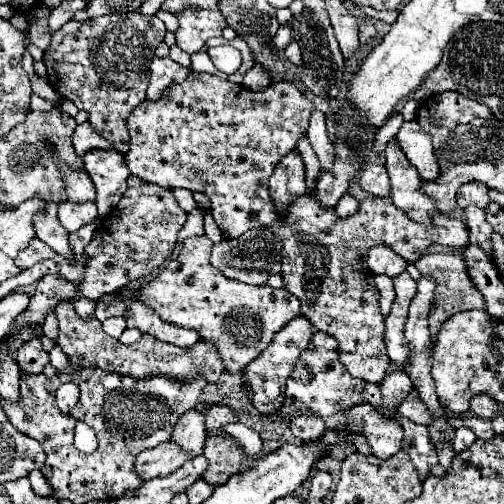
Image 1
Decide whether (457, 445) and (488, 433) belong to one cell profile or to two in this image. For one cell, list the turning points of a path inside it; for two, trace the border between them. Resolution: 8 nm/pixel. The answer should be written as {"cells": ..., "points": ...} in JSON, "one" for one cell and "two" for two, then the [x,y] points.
{"cells":"two","points":[[455,429],[461,427],[468,427],[470,430],[474,431],[474,434],[476,435],[476,438],[478,440]]}

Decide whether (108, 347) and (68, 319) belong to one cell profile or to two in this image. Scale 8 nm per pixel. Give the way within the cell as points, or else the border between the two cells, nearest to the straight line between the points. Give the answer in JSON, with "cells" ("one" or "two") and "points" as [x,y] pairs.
{"cells":"one","points":[[89,332]]}

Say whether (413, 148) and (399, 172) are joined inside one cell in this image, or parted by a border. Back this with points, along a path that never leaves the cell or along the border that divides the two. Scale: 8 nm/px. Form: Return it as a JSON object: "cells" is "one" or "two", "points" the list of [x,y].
{"cells":"two","points":[[394,139],[398,146],[400,146],[400,150],[404,151],[408,162],[411,162],[412,166],[415,166],[416,170],[418,170],[421,180]]}

